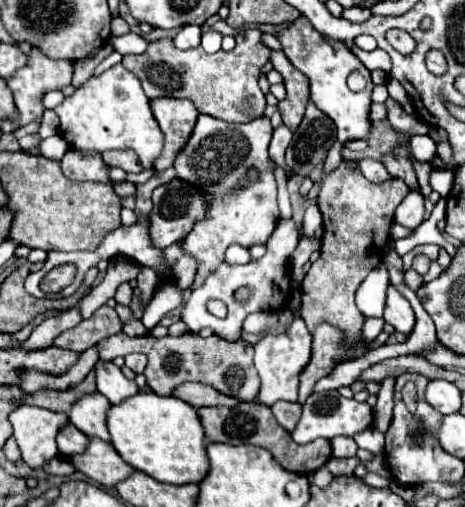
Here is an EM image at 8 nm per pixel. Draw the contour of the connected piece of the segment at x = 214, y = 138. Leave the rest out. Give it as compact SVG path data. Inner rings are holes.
M200 114L196 126L174 160L176 178L202 190L206 200L206 218L194 222L192 230L180 240L184 254L196 258L198 268L190 290L202 286L206 274L224 260L224 252L232 244L256 246L264 244L278 224L274 162L268 156L272 124L260 116L246 124L230 124ZM256 170L258 178L248 180L248 172ZM212 196L222 196L212 204Z

